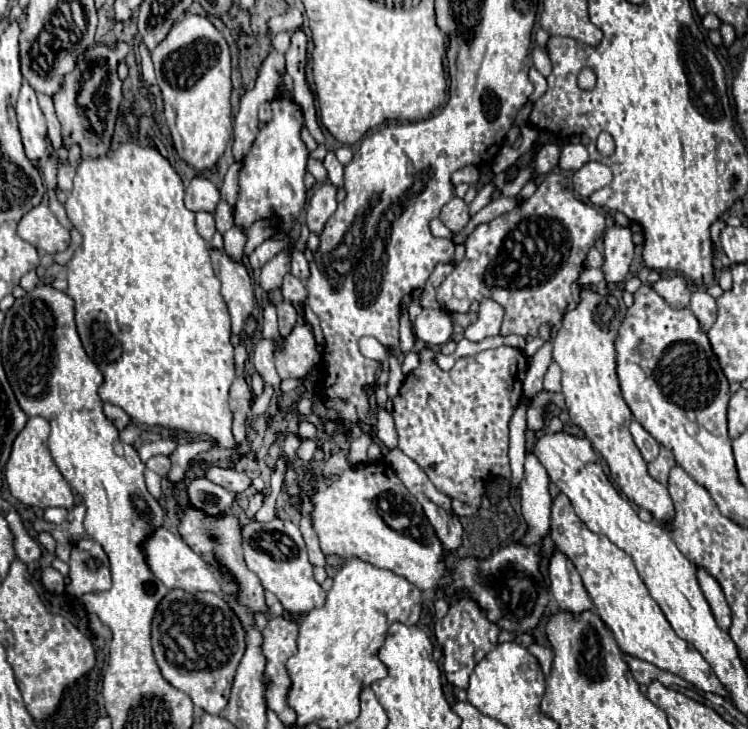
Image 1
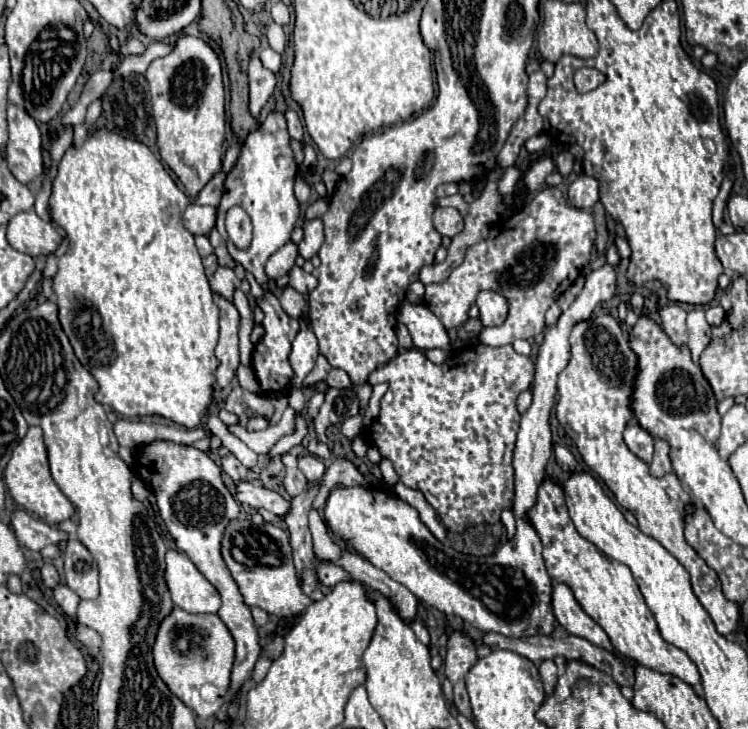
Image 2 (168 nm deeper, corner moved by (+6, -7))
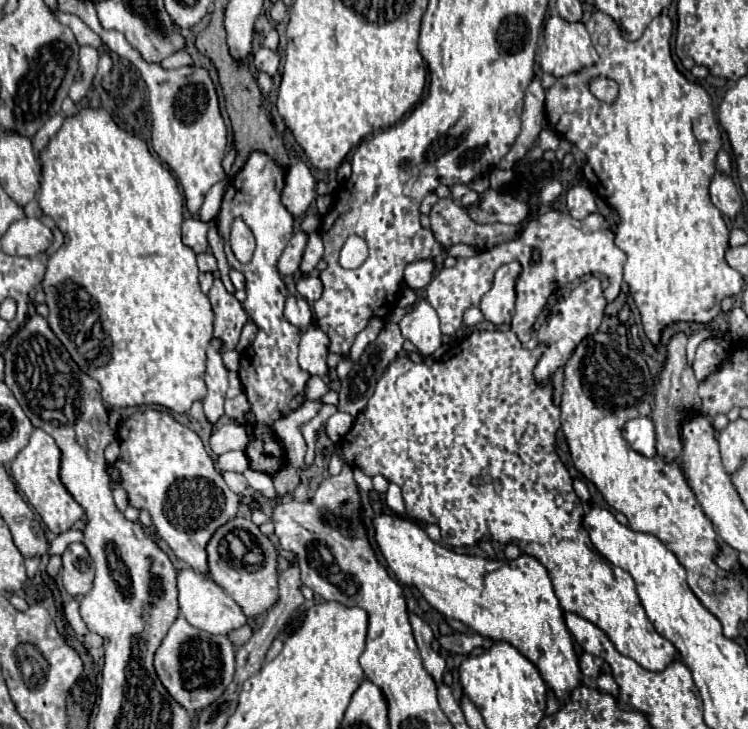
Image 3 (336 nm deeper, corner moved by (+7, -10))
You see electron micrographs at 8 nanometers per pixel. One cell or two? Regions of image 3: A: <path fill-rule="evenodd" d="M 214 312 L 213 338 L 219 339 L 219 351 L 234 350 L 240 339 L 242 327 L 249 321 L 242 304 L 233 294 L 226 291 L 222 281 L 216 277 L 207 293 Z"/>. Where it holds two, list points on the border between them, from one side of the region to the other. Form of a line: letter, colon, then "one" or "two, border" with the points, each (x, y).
A: one

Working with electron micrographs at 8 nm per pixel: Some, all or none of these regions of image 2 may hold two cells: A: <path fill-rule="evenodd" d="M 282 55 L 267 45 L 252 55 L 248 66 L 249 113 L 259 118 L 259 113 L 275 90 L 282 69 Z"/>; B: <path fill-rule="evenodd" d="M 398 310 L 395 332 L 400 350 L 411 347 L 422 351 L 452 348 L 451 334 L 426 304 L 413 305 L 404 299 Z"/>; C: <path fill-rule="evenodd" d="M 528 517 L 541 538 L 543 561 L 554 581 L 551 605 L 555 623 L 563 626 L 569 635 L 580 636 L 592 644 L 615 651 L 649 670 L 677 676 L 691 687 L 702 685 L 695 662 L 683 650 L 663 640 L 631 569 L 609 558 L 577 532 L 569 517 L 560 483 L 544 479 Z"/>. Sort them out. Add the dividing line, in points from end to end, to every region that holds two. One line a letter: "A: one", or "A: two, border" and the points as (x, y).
A: two, border (257, 53), (260, 63), (277, 76)
B: two, border (398, 323), (401, 322), (409, 331), (414, 346)
C: two, border (554, 582), (562, 581), (571, 590), (580, 607), (606, 633), (614, 650)

